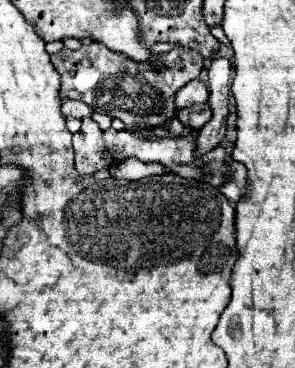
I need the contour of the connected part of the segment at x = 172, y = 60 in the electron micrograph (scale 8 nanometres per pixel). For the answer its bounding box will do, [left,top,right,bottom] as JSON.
[51,44,203,128]

